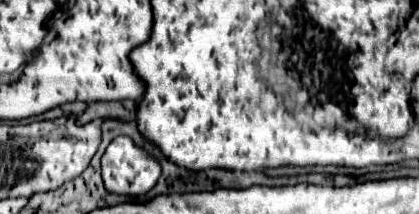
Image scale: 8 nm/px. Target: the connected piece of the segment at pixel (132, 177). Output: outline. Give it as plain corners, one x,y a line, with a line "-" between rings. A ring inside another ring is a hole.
116,137
107,147
103,159
103,183
109,193
139,197
155,187
161,167
143,149
135,147
131,138

